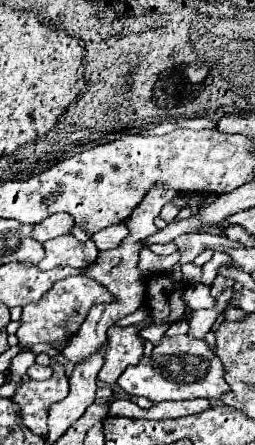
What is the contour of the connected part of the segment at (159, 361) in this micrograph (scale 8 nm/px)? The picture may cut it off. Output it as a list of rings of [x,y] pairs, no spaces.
[[[189,334],[183,336],[163,336],[163,340],[153,348],[151,358],[145,358],[125,368],[119,376],[117,384],[131,396],[143,396],[151,402],[163,400],[189,400],[189,398],[219,398],[221,394],[229,392],[227,382],[223,380],[223,364],[217,360],[213,350],[205,344],[205,340],[191,338]]]

